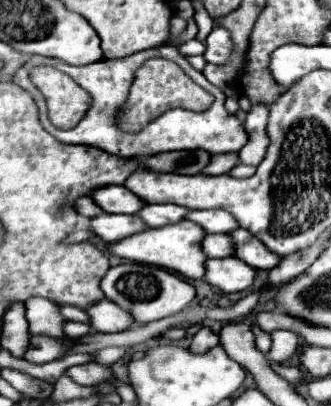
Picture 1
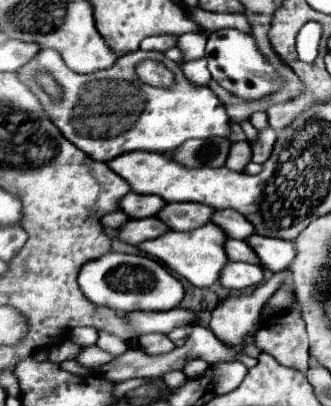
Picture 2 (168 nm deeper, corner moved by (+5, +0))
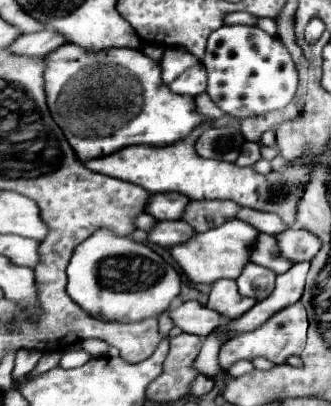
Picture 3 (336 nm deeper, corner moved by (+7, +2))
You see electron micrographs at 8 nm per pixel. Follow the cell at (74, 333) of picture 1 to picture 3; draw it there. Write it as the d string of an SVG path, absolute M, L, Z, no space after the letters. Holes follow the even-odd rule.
M85 340L83 342L83 350L87 350L89 354L93 354L95 358L101 358L107 352L107 344L99 342L99 340Z

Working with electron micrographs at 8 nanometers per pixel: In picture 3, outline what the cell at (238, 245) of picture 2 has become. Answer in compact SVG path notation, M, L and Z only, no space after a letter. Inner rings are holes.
M259 234L257 242L251 246L251 262L267 266L277 274L283 274L293 266L291 262L287 262L277 254L277 242L273 240L273 236L265 236L265 234Z

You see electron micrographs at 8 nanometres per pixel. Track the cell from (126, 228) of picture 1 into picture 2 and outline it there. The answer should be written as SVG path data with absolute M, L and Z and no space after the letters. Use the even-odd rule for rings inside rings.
M135 218L127 228L121 228L121 240L129 244L141 244L167 234L171 228L159 218Z

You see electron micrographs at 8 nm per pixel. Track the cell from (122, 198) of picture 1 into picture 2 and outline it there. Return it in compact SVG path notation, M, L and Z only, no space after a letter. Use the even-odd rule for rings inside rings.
M129 192L123 200L121 200L121 210L127 212L131 218L149 218L149 216L157 216L157 212L165 206L167 202L161 196L149 194L135 194Z

